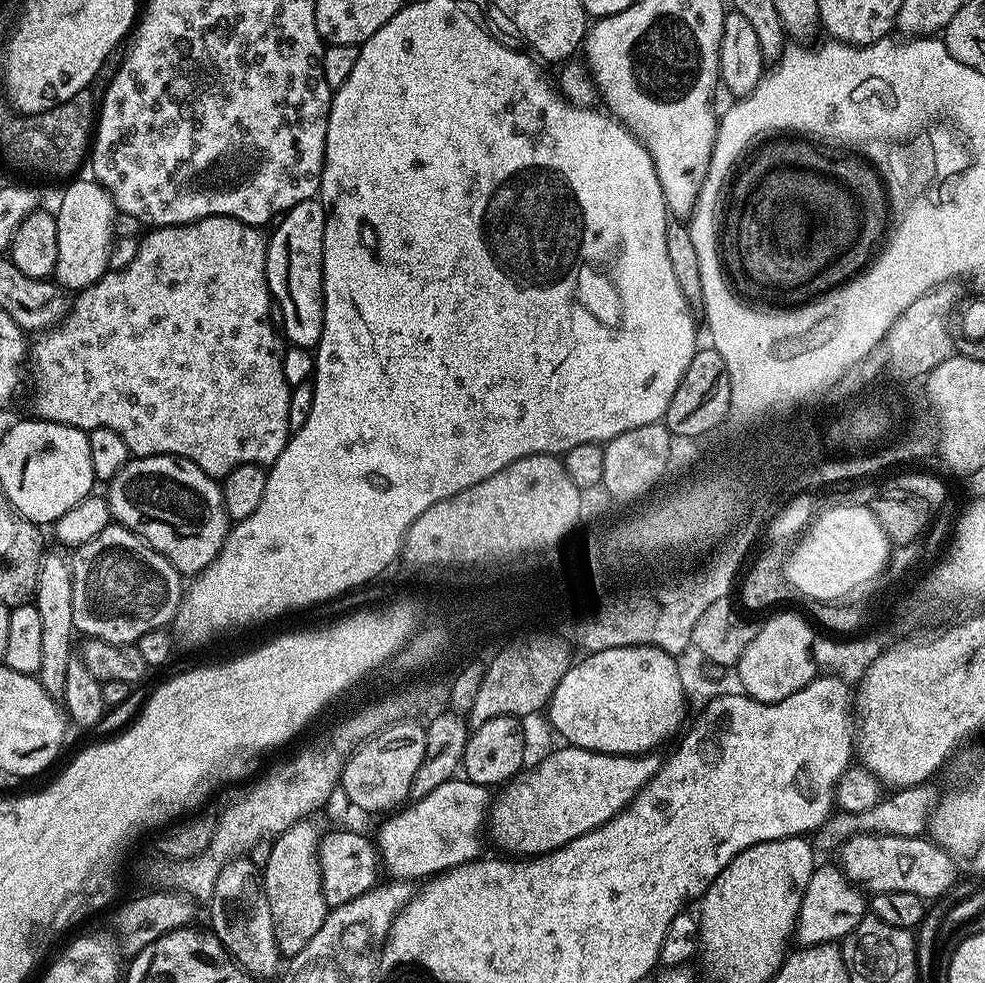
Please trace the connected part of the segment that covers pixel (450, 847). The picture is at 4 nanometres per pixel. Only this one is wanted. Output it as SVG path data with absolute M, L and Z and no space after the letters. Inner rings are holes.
M453 778L442 782L438 790L430 790L426 798L413 801L397 811L380 828L378 854L383 865L398 880L419 881L419 876L435 877L460 864L477 859L480 852L480 831L490 816L494 796L483 784L475 784L466 778Z

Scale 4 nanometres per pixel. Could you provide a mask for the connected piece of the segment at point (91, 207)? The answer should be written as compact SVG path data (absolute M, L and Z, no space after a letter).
M76 178L64 192L64 201L58 211L58 262L54 273L55 279L65 289L83 290L97 284L109 271L108 259L114 243L114 217L118 209L111 194L95 179Z

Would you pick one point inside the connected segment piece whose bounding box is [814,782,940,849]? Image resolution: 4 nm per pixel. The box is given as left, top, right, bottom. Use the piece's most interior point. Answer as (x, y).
(908, 812)

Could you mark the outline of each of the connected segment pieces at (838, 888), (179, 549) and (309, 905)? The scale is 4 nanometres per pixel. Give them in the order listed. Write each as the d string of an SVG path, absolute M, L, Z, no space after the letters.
M817 867L806 886L800 913L796 916L795 943L807 946L843 941L845 935L858 927L866 915L866 900L863 900L859 894L861 895L851 883L845 881L839 867Z
M141 456L129 459L114 479L107 481L106 499L112 519L135 532L158 554L162 554L184 578L196 578L214 562L230 531L220 484L208 476L193 460L181 456Z
M312 818L294 822L285 832L271 841L268 861L262 864L264 893L270 902L270 914L274 918L274 938L285 957L297 956L318 934L322 922L329 914L329 906L322 890L320 873L320 843L322 831Z

